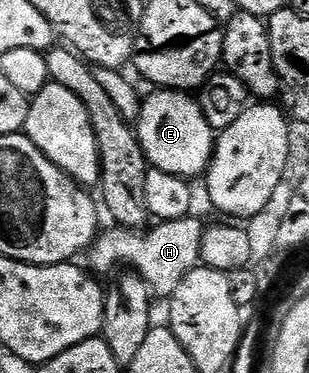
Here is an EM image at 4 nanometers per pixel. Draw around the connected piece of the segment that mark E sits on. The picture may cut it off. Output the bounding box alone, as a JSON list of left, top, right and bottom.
[137,90,216,177]

